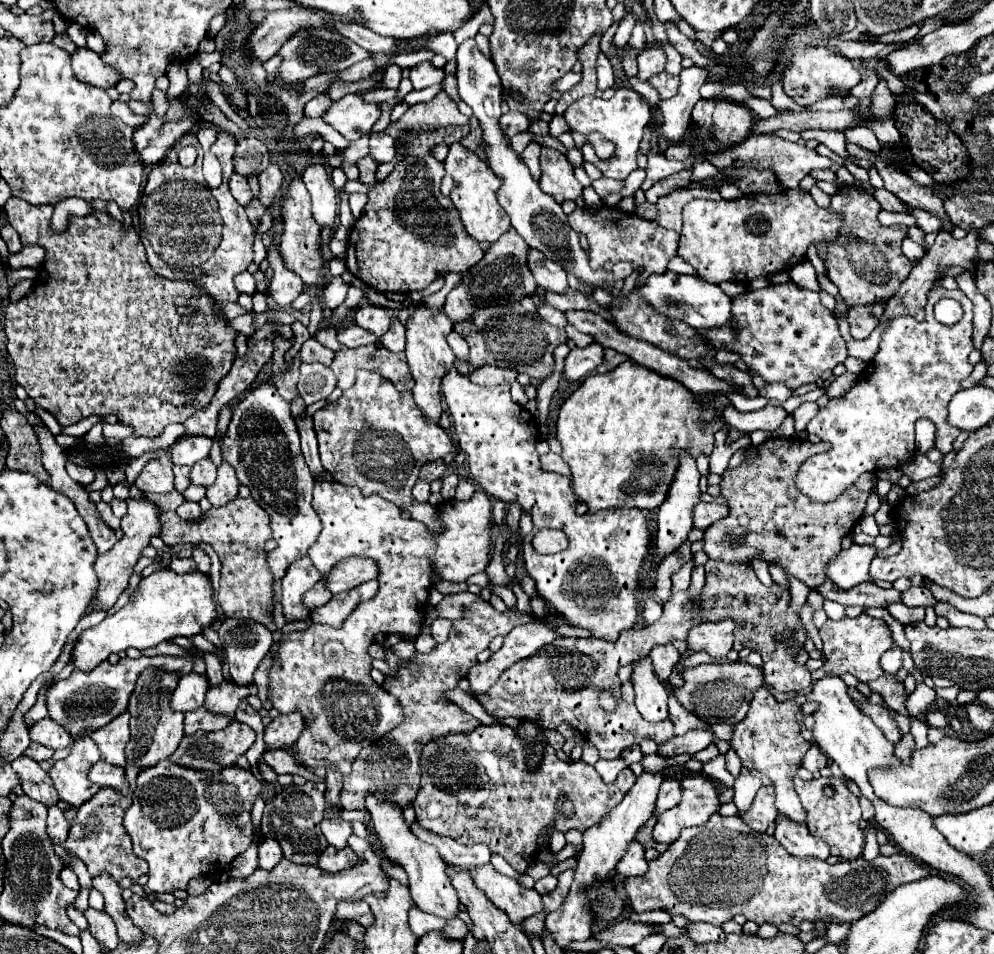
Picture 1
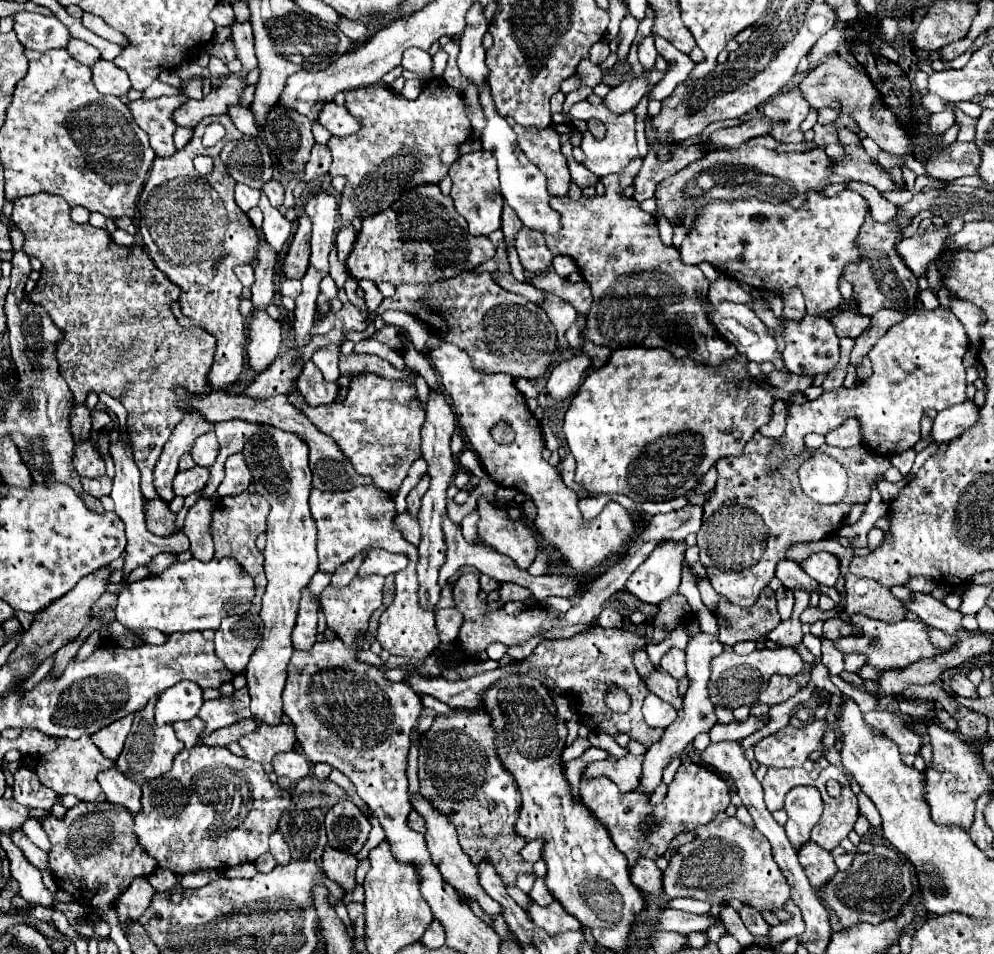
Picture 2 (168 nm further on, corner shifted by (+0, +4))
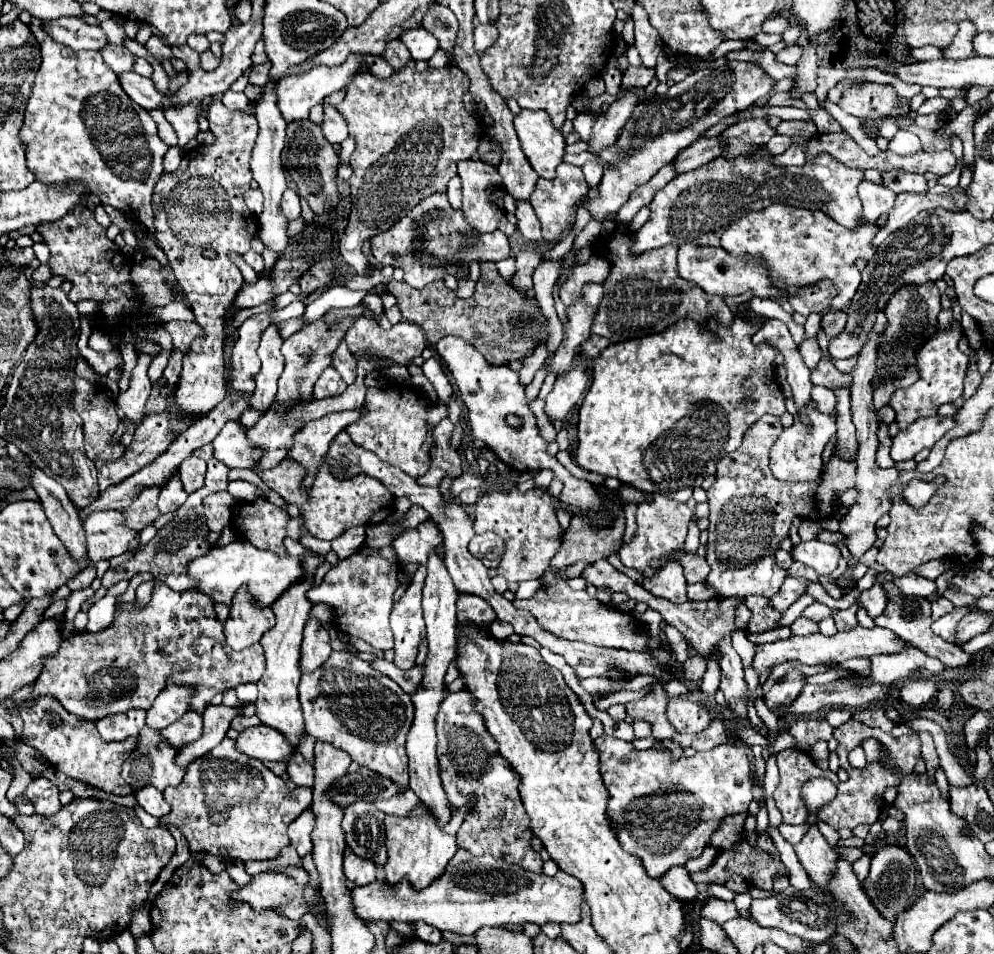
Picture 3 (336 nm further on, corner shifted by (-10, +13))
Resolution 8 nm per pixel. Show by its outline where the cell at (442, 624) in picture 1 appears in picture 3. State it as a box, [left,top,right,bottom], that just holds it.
[456,595,496,623]

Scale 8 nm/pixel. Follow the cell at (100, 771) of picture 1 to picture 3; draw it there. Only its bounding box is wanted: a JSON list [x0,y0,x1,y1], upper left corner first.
[132,785,170,819]

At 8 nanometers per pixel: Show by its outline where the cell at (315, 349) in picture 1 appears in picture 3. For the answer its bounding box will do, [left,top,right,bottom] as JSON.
[332,341,356,385]

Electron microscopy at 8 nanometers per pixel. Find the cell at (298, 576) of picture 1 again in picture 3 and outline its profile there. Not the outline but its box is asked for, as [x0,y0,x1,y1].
[302,617,332,671]

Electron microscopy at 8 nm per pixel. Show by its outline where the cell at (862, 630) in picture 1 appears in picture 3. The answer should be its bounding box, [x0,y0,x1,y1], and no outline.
[828,603,858,631]

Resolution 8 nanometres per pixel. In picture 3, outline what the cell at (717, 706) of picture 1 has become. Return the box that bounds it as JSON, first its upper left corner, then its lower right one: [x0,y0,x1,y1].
[752,625,908,671]

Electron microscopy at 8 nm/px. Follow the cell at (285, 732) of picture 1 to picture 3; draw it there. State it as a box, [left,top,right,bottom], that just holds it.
[236,725,294,759]

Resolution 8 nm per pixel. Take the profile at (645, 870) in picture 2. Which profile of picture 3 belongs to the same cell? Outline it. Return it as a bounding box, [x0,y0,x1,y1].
[660,867,698,901]

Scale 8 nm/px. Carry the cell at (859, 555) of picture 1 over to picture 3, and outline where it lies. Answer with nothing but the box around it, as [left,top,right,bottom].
[790,541,842,575]

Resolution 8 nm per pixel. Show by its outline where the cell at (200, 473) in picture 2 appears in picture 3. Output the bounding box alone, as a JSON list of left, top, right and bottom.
[178,455,206,493]

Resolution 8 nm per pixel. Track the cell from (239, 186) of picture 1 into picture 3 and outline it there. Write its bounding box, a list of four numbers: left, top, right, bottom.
[246,189,262,215]

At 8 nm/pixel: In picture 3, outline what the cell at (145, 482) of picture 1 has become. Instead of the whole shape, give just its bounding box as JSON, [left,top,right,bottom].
[158,475,188,513]

